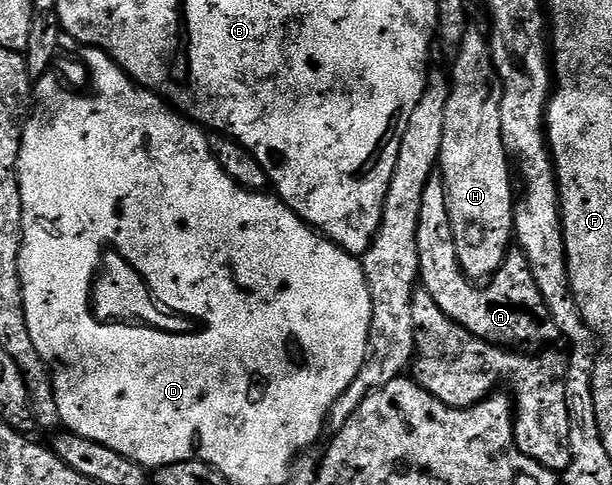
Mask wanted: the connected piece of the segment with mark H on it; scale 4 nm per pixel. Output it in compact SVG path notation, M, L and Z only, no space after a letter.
M468 25L464 29L463 39L459 41L457 53L459 55L455 58L455 67L449 70L451 91L449 100L445 104L445 137L441 140L438 169L441 171L443 186L447 190L447 215L453 228L457 260L468 278L487 280L499 271L512 249L515 237L517 190L516 187L515 190L511 187L513 166L501 136L501 108L499 107L501 86L495 77L495 65L488 35L484 31L482 34L477 27Z

